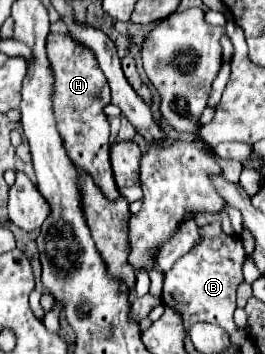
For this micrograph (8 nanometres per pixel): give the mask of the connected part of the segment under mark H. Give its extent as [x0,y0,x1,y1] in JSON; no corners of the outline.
[47,34,121,198]

